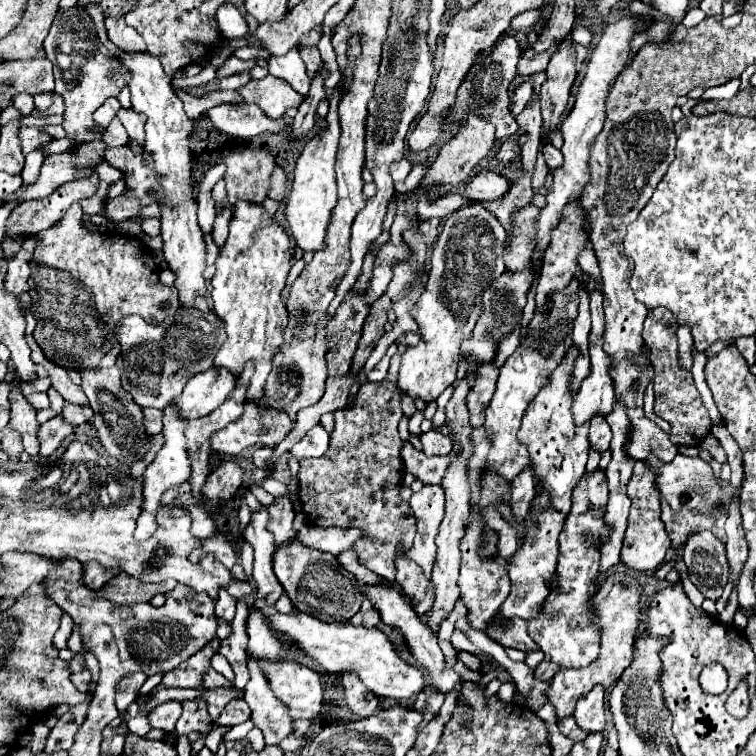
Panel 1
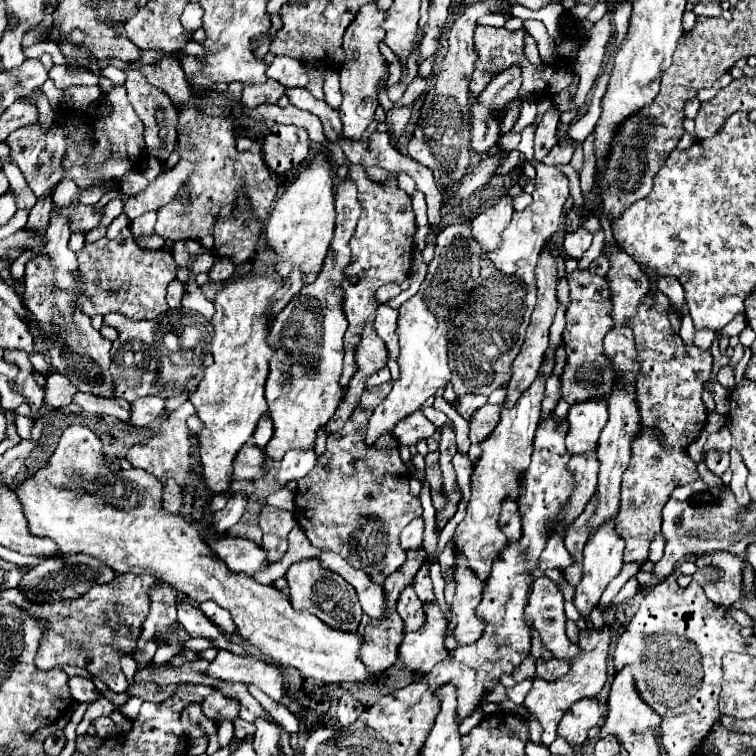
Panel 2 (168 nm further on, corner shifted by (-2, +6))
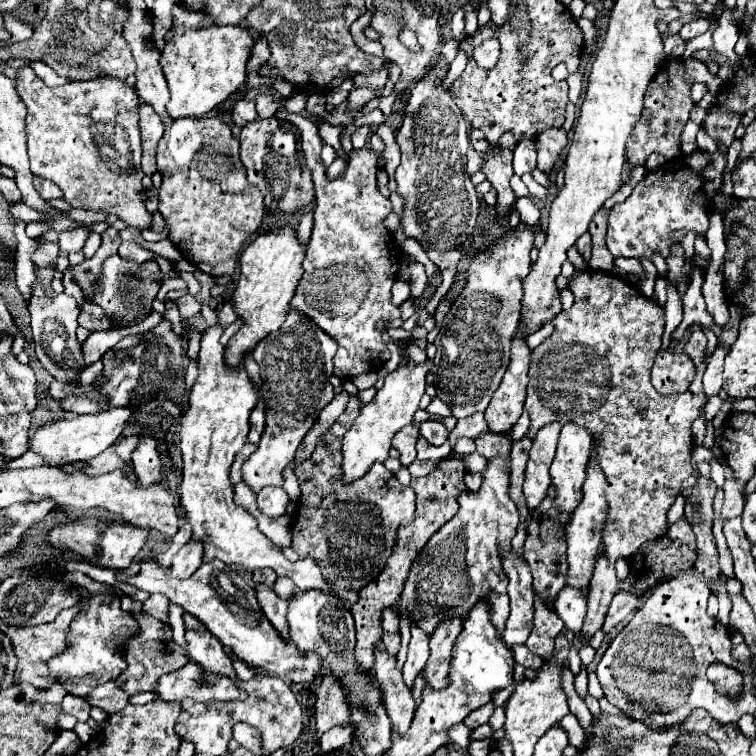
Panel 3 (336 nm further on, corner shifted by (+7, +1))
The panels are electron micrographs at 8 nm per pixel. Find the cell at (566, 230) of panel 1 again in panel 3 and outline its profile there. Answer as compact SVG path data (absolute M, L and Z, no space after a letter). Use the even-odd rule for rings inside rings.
M517 333L511 345L509 367L485 411L489 431L505 435L521 417L523 403L525 403L525 389L529 383L529 377L527 377L529 359L531 359L531 351L525 345L525 339L521 337L521 333Z

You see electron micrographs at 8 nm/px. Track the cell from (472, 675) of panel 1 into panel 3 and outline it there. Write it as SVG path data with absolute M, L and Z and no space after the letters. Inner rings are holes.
M377 641L373 651L375 651L375 663L373 663L371 673L375 675L375 683L383 691L385 709L387 709L397 733L405 733L405 729L409 729L411 719L413 719L411 689L405 687L401 671L395 667L397 659L387 655L381 641Z

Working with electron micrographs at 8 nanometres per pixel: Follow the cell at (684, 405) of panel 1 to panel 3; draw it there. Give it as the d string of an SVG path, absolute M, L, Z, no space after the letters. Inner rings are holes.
M583 271L571 283L571 291L575 295L575 305L569 311L559 313L559 317L553 321L553 335L531 351L525 401L525 411L529 413L531 423L525 435L533 441L537 431L553 421L561 425L573 421L589 431L593 445L597 445L597 465L603 469L609 483L605 489L609 517L603 529L603 543L609 563L615 563L619 557L631 557L645 541L659 539L667 533L667 511L675 503L681 483L693 473L689 463L693 451L691 425L701 415L701 407L707 403L701 383L705 371L707 338L703 331L695 331L683 349L696 368L691 387L681 395L659 395L649 377L653 359L661 349L665 323L663 307L643 297L637 285L605 271Z

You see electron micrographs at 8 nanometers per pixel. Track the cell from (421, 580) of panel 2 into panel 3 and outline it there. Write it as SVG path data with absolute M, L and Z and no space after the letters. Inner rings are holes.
M413 625L409 651L407 651L407 661L403 665L405 685L409 685L409 689L413 689L415 679L423 671L427 659L429 659L429 635L425 631L421 631L417 625Z

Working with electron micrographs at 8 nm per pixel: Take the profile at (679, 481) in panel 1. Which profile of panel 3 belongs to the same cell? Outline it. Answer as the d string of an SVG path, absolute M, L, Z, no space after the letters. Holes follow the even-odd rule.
M627 591L617 593L609 605L609 611L607 611L607 617L603 623L603 633L609 633L615 625L619 625L623 619L627 619L627 615L631 615L635 611L637 603L639 603L637 595L627 593Z

